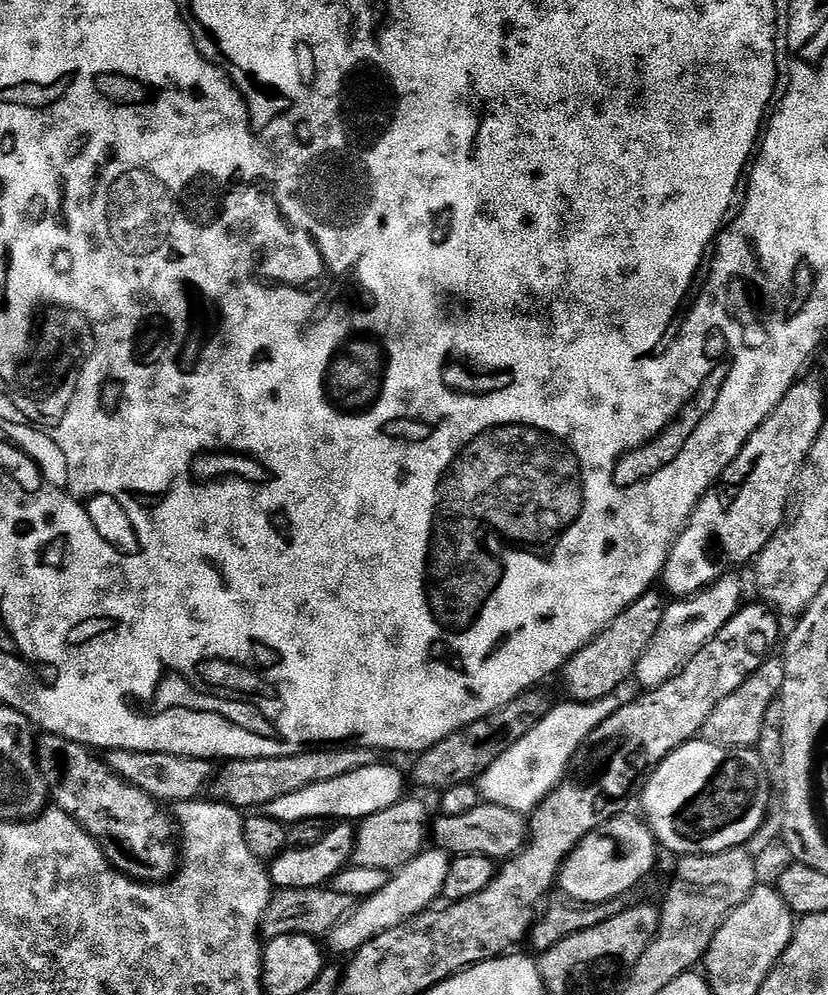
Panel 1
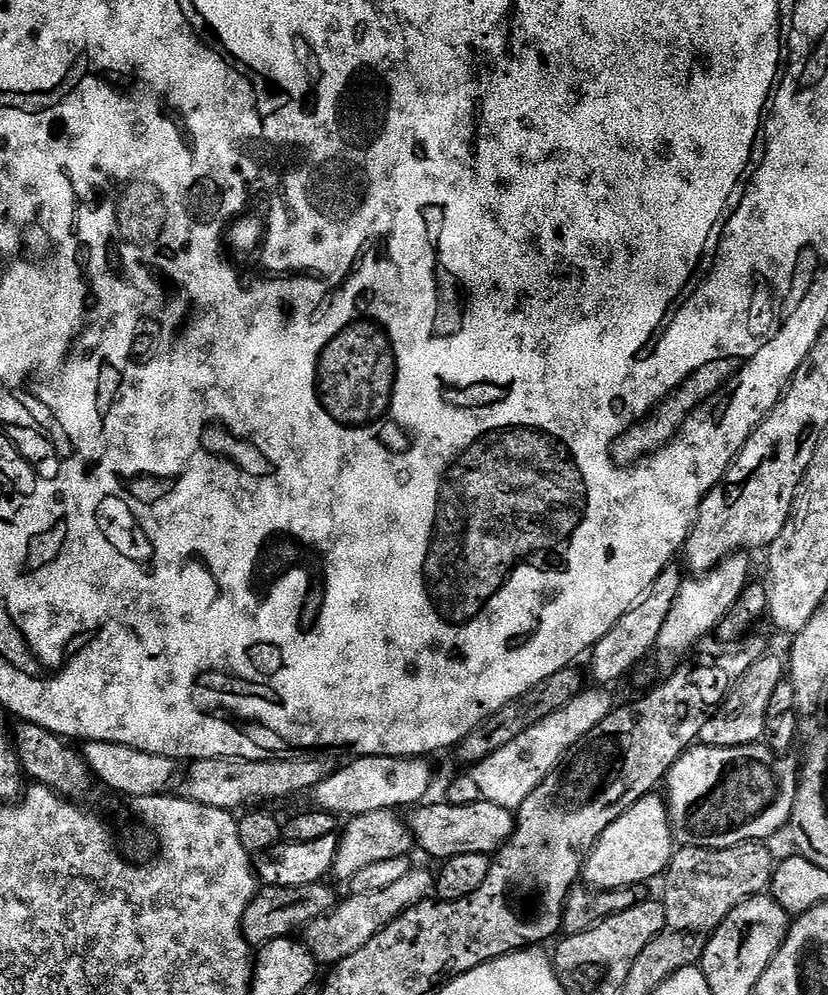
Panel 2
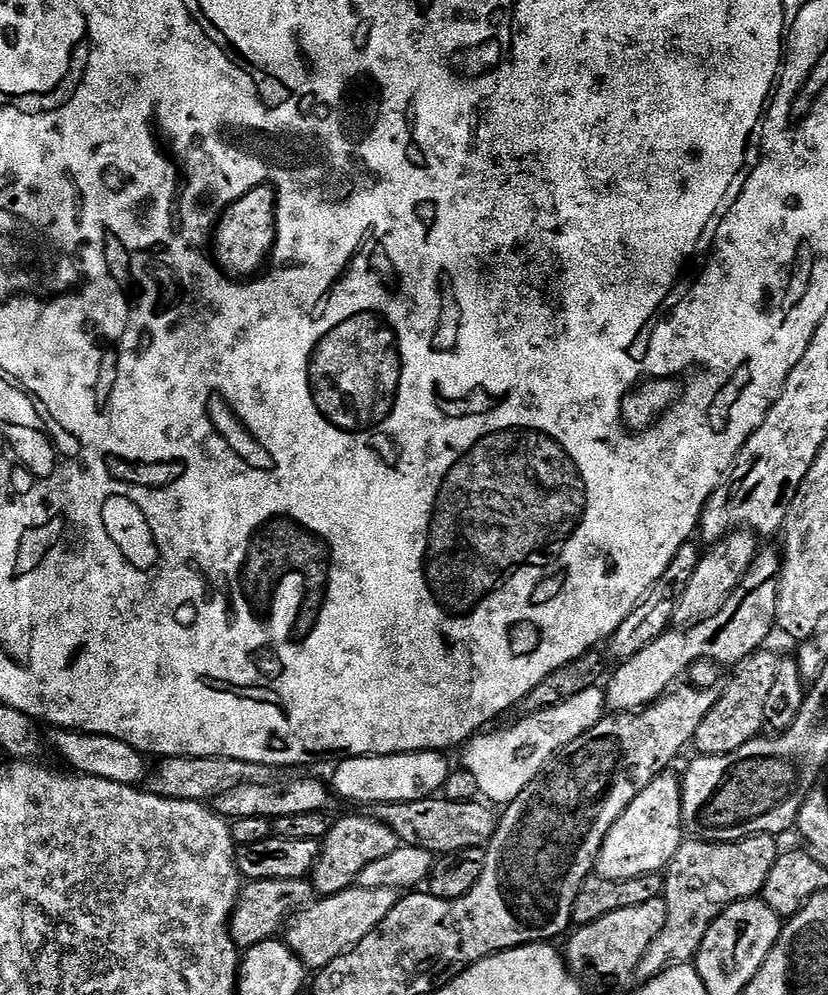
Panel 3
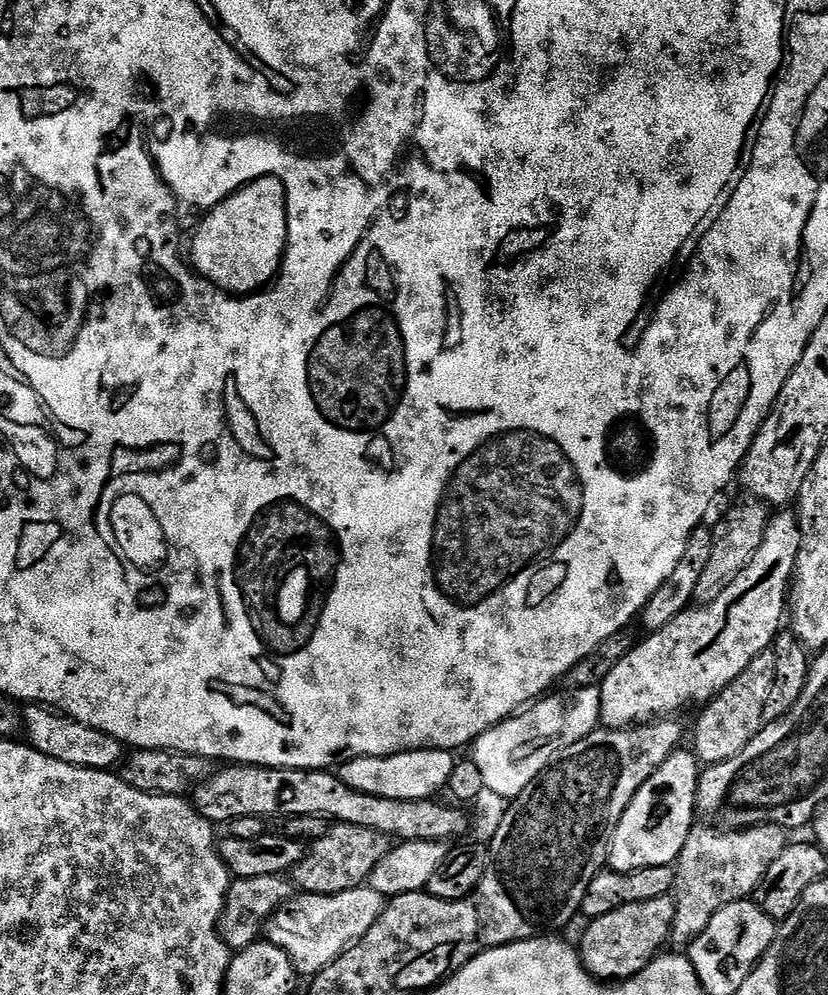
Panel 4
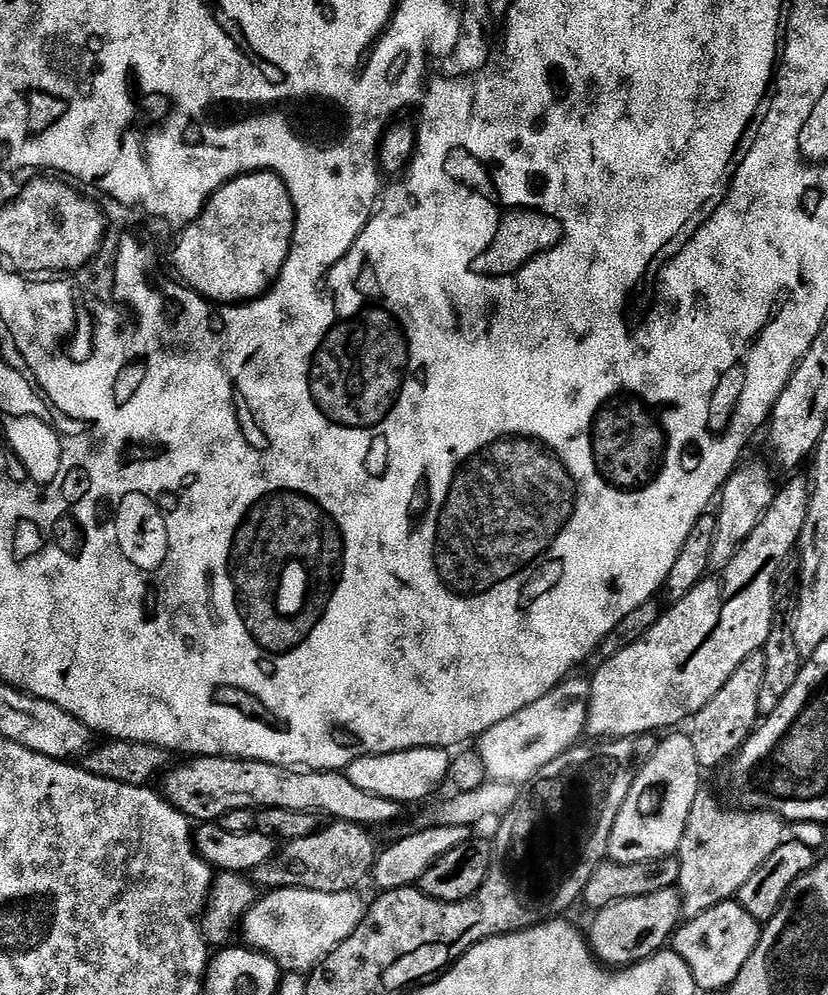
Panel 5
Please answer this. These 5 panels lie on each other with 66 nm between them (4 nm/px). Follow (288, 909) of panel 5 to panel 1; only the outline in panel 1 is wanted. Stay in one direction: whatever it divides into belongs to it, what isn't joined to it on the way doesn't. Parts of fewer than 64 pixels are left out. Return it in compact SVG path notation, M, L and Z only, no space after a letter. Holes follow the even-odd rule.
M425 850L419 856L415 856L406 867L399 869L388 879L386 886L382 886L378 894L359 901L350 915L341 924L334 926L334 930L326 937L326 944L329 944L327 947L332 947L336 952L355 954L359 948L366 946L366 942L378 938L378 934L386 934L386 930L402 926L419 912L429 911L441 899L446 886L449 863L449 853L443 850Z

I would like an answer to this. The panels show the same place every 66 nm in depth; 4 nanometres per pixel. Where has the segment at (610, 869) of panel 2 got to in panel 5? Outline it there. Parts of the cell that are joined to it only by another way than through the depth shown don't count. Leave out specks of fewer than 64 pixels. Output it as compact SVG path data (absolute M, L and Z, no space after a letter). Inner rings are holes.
M680 730L665 735L663 739L657 743L654 754L643 764L640 772L634 778L634 782L630 786L630 794L626 794L626 802L622 802L622 810L618 810L618 818L614 822L614 830L610 834L608 856L623 864L662 860L679 853L682 834L686 834L690 810L694 806L697 796L702 792L702 788L700 788L702 769L697 756L694 755L694 742L690 742L690 738Z

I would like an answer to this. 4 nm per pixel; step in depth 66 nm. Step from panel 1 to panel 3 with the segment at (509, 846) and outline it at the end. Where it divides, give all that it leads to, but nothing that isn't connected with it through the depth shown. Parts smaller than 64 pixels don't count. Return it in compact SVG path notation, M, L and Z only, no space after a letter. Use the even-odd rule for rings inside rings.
M428 796L425 800L394 802L393 804L371 805L371 815L394 830L401 845L421 848L437 857L448 856L451 852L461 852L471 848L484 848L492 841L496 832L497 813L487 803L479 799L454 802Z

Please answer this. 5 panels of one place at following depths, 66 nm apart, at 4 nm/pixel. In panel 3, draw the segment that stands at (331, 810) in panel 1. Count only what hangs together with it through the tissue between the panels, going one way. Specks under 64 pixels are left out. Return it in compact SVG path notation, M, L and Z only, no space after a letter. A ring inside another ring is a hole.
M403 752L397 756L350 756L339 761L330 779L330 788L337 797L352 804L393 804L425 800L443 789L450 765L440 752Z

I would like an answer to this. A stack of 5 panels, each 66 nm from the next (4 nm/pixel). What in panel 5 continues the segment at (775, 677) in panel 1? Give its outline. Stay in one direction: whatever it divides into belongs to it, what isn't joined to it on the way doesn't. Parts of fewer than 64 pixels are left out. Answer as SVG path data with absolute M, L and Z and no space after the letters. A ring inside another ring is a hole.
M763 651L750 654L750 658L746 658L746 662L742 662L734 674L730 674L726 686L722 686L722 690L718 690L718 694L714 694L714 698L710 698L710 702L706 702L706 706L702 706L702 710L692 716L686 735L690 742L694 742L694 755L701 769L716 768L724 763L727 765L752 737L762 716L760 695L765 678L766 658Z

